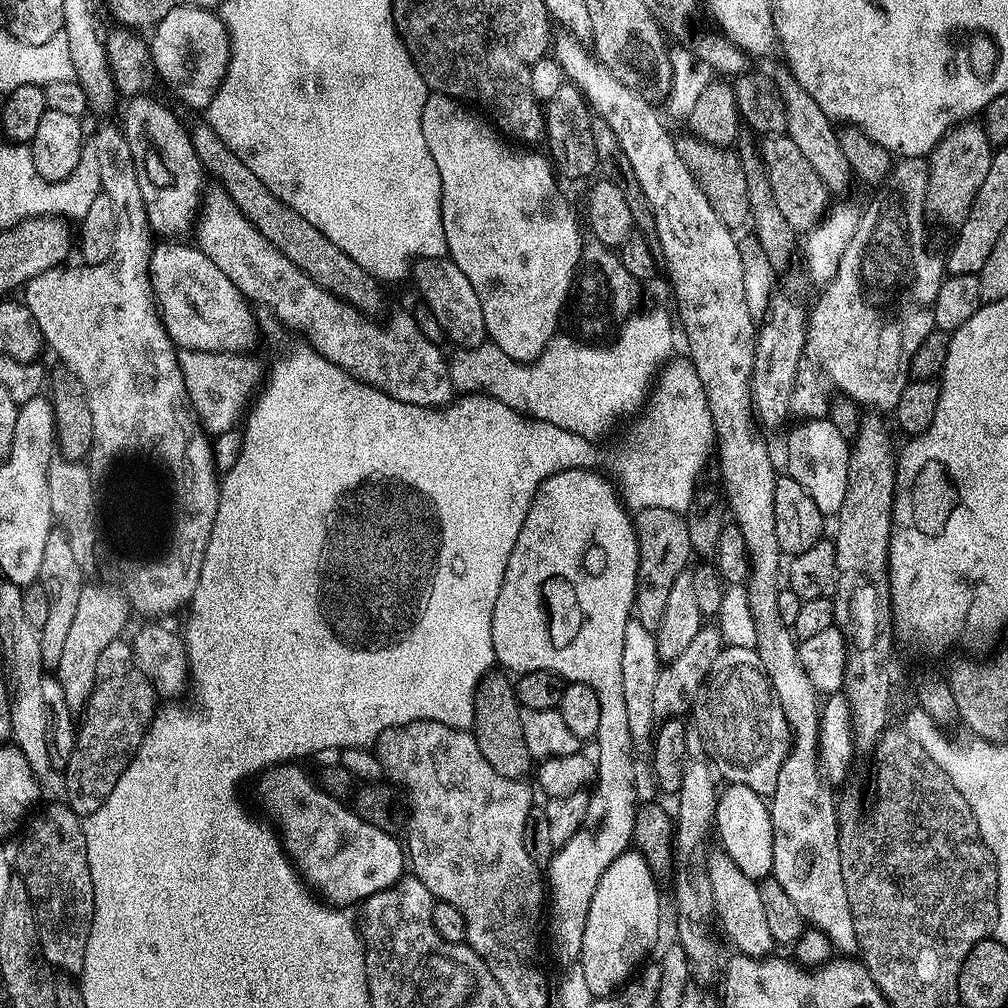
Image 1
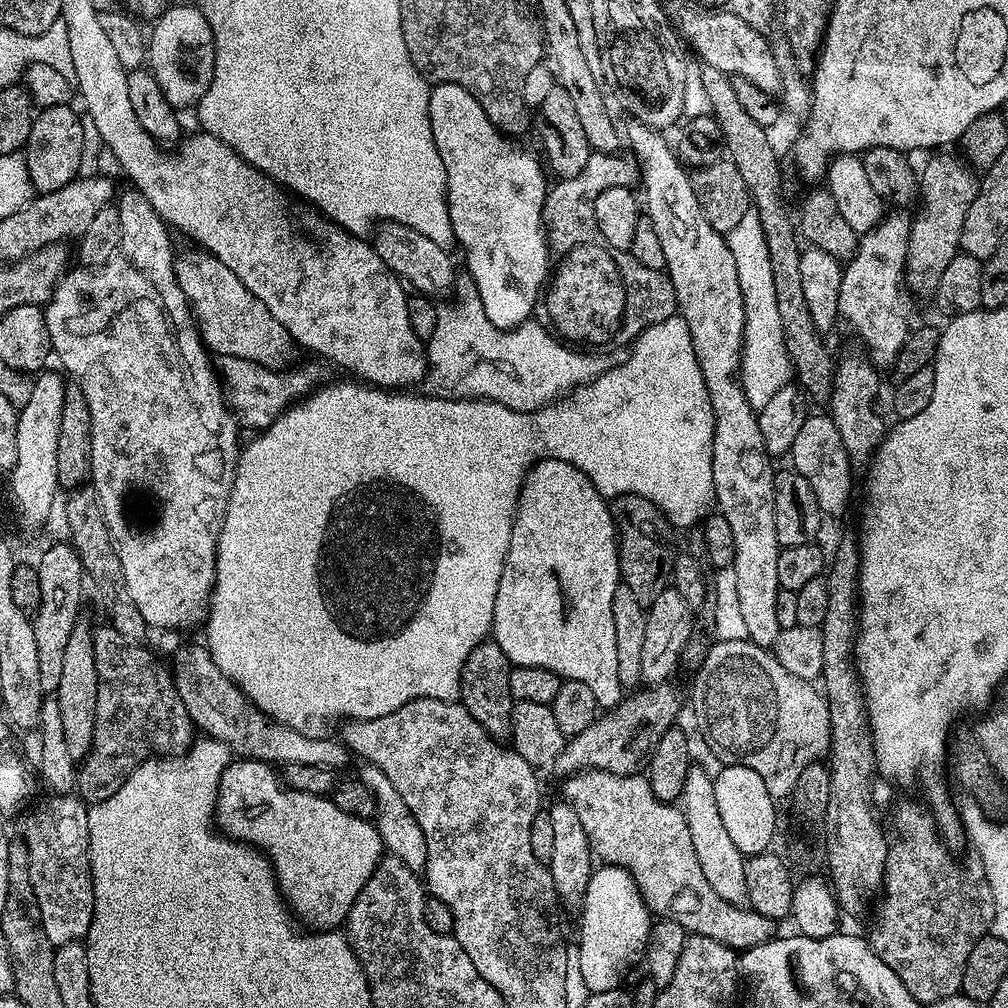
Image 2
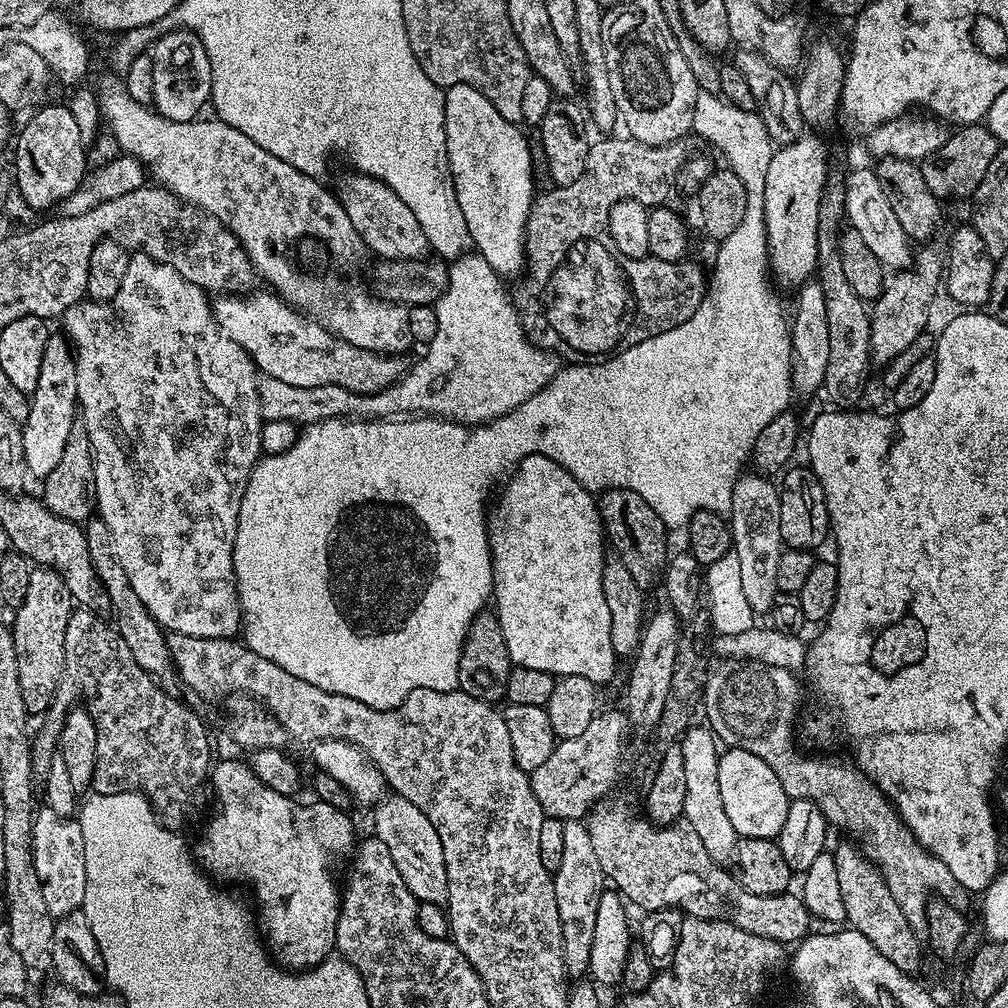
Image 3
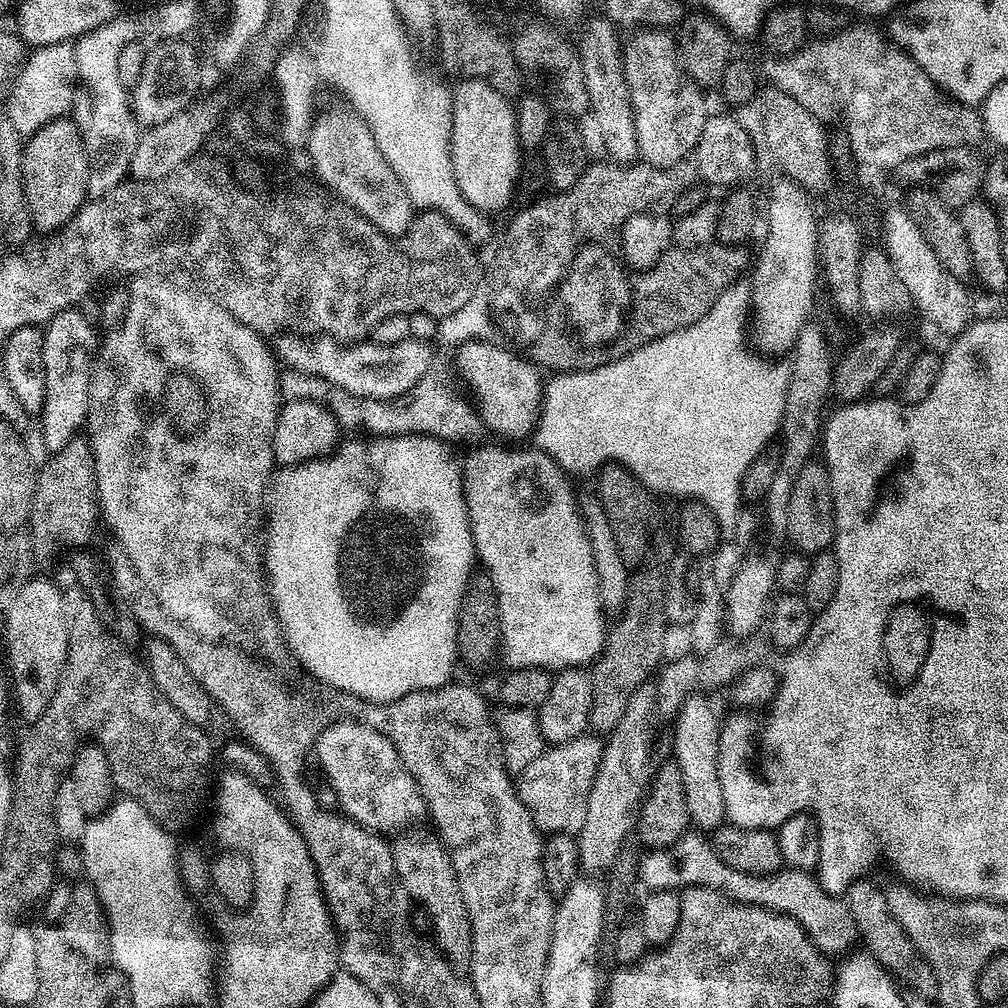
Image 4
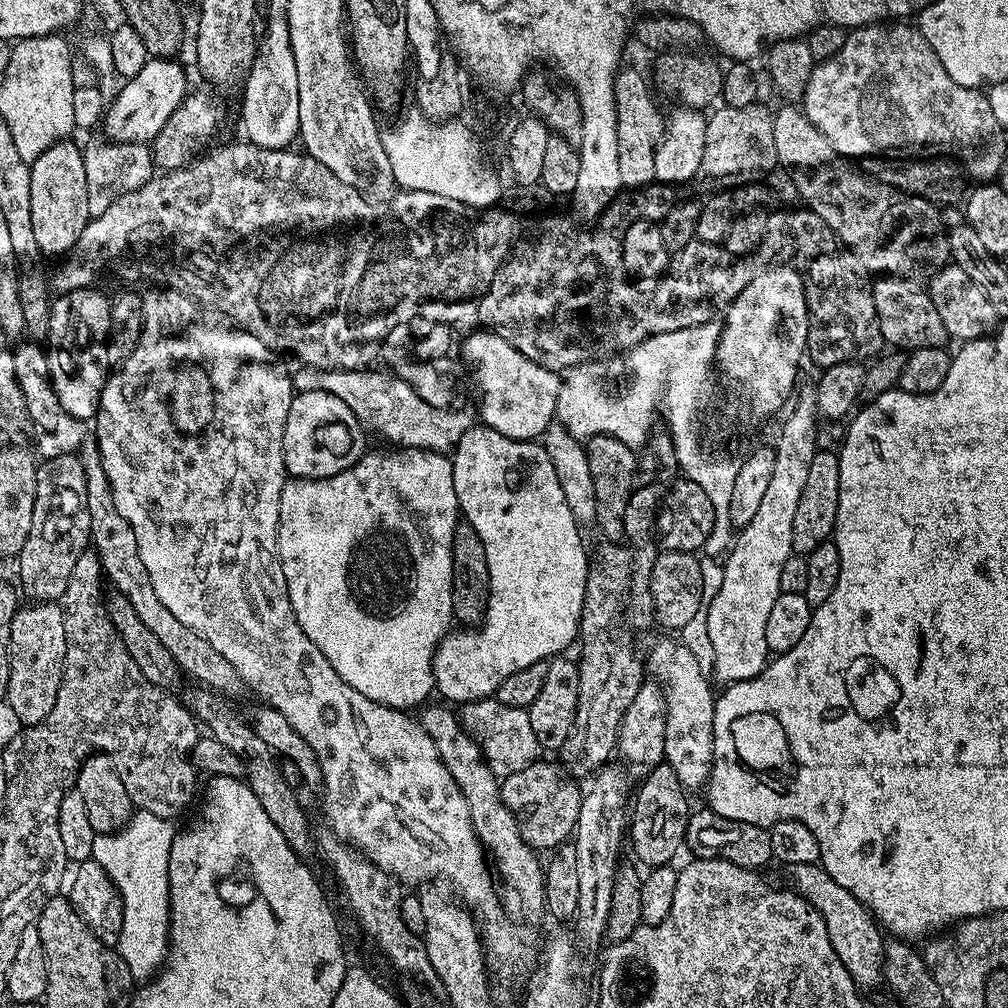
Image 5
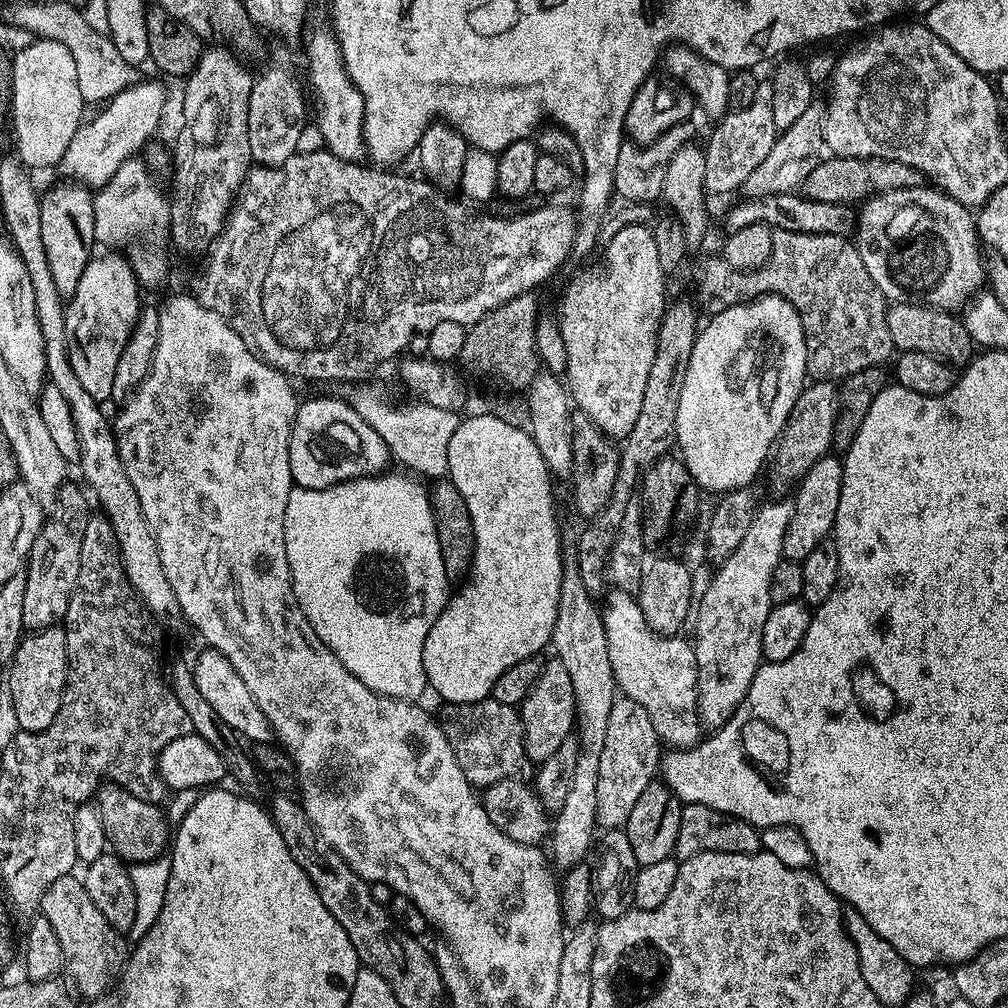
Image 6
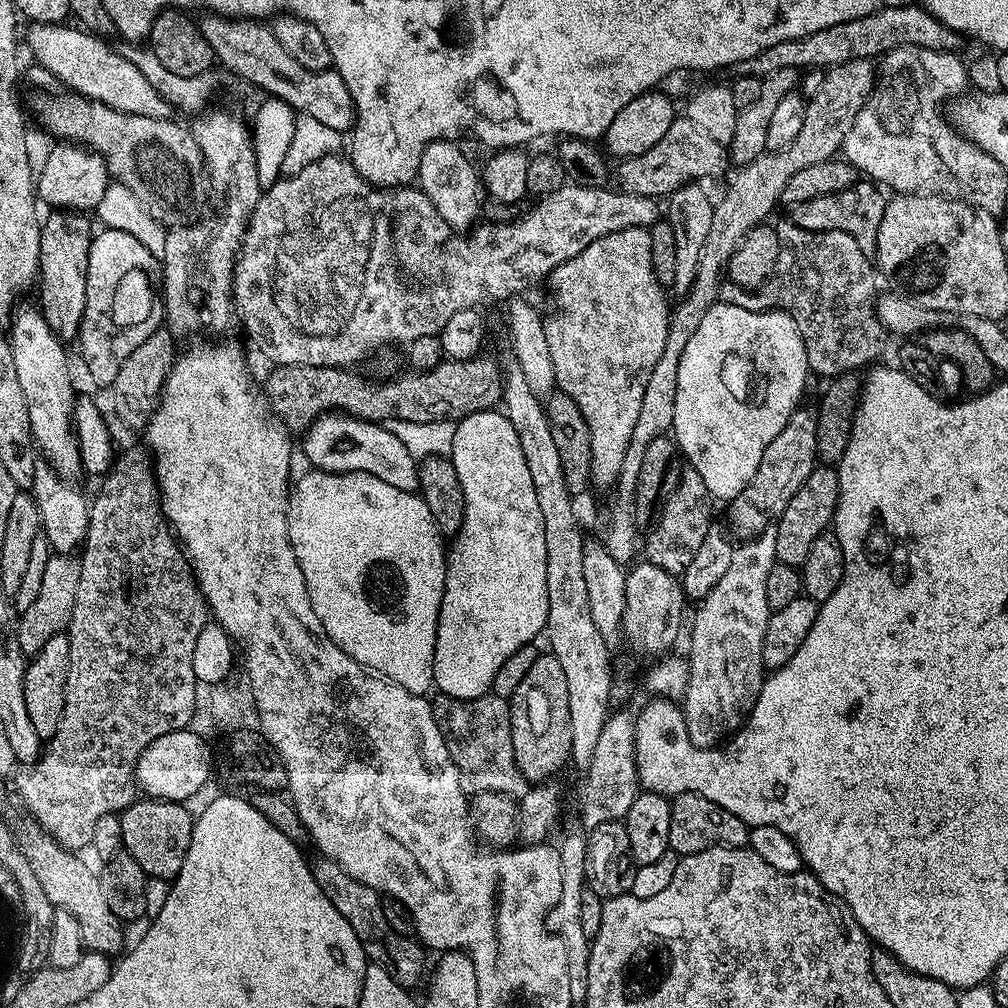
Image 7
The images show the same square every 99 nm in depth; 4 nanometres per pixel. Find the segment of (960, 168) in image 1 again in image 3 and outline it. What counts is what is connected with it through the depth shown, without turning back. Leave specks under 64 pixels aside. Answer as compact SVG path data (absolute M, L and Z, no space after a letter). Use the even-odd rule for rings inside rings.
M924 246L924 248L915 253L910 270L900 270L895 273L896 276L887 281L880 290L880 295L876 297L870 308L872 317L872 329L870 330L870 350L872 351L871 363L877 366L889 364L895 356L902 354L902 350L906 350L906 346L910 346L910 342L914 342L914 338L918 338L929 327L928 311L932 308L932 303L936 300L936 291L941 291L942 277L946 272L946 260L936 248L928 248L932 246Z

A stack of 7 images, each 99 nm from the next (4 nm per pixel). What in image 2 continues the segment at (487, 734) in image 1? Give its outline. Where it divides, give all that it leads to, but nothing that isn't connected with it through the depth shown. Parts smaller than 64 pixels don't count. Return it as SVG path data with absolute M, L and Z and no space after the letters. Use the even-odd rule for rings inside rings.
M486 638L481 644L474 646L474 650L470 650L460 675L459 703L497 742L507 741L512 734L514 701L510 694L510 674L513 667L506 654L502 654L502 646L498 646L495 640Z

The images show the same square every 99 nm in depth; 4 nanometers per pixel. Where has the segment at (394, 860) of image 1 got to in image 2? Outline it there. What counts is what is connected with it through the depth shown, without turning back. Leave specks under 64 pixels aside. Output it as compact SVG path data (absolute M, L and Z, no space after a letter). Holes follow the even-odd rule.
M236 758L231 761L232 772L224 772L222 774L222 782L220 783L220 793L216 799L216 814L214 824L223 835L238 840L246 844L252 845L254 848L260 849L265 856L272 862L273 868L276 869L276 883L280 885L280 894L284 898L284 903L288 905L293 917L297 921L303 922L312 930L336 930L347 921L350 910L354 906L354 902L358 898L358 894L362 890L362 886L366 886L366 882L370 878L370 874L374 874L374 870L380 865L382 857L385 855L386 849L382 838L378 834L375 823L372 820L363 820L362 818L354 818L350 814L340 812L338 806L334 806L334 802L328 796L315 796L314 794L302 794L302 790L294 790L284 783L281 773L276 772L275 767L269 766L263 760L254 760L251 758Z

